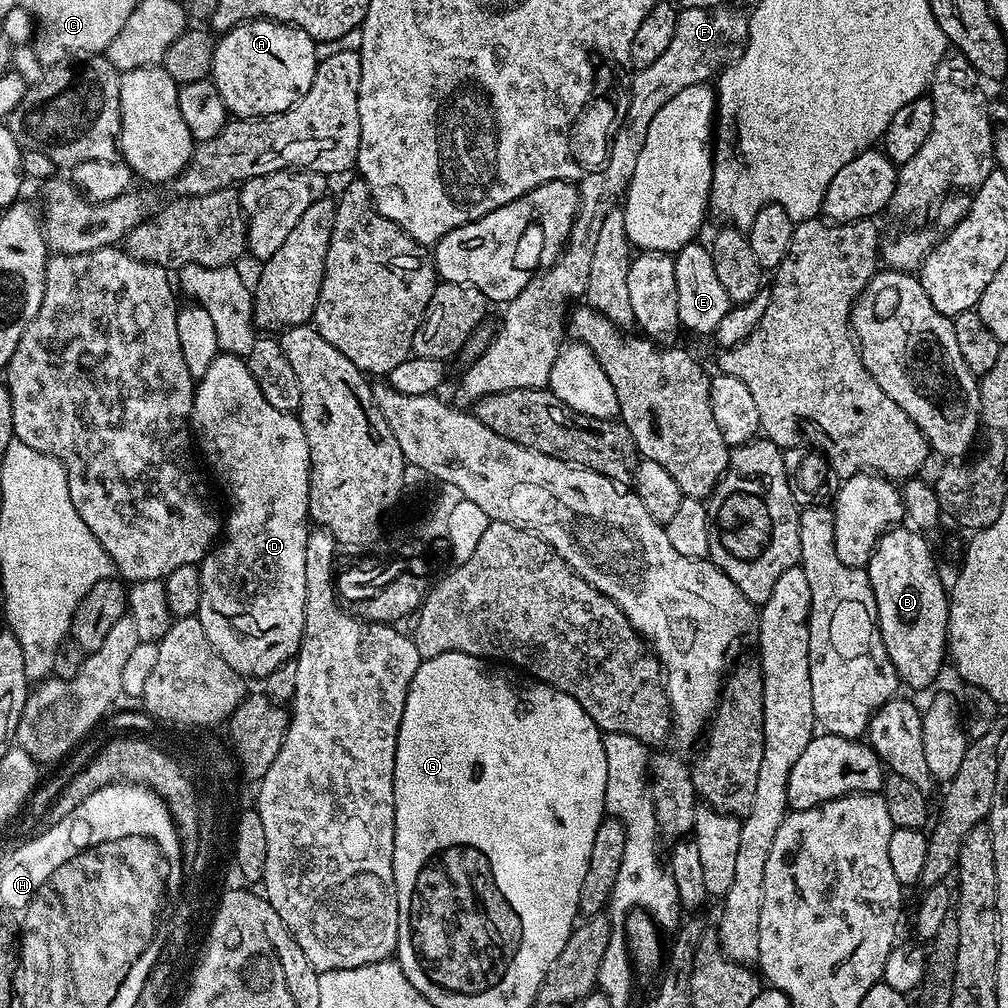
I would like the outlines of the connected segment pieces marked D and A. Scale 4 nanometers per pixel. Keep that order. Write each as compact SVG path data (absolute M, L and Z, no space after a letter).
M217 354L214 362L210 362L210 370L206 370L206 374L198 377L198 383L195 385L192 394L192 415L190 417L190 432L194 437L195 447L198 449L199 455L209 460L210 463L216 464L216 468L220 471L220 480L228 487L228 500L232 503L232 509L228 512L228 520L226 516L226 523L222 528L222 535L219 537L218 543L213 547L212 551L200 561L198 567L200 569L200 577L202 578L202 598L200 599L200 611L198 613L200 621L202 622L202 630L206 630L206 638L214 646L214 650L222 657L222 659L229 664L229 666L239 672L241 677L249 678L248 676L257 676L263 678L270 675L279 664L284 664L286 661L293 659L296 653L300 650L300 639L304 637L304 607L306 606L306 538L310 531L310 517L308 514L308 471L310 470L310 446L306 446L306 434L300 425L299 415L283 412L282 410L274 410L274 406L270 406L270 402L266 402L266 398L262 394L262 390L258 386L254 374L250 374L247 363L239 356L230 356L227 354Z
M247 20L216 40L210 79L218 86L218 94L222 94L222 102L226 102L233 117L255 118L285 112L304 97L314 82L318 63L315 56L316 43L303 28L296 28L293 24L280 24L276 20Z

